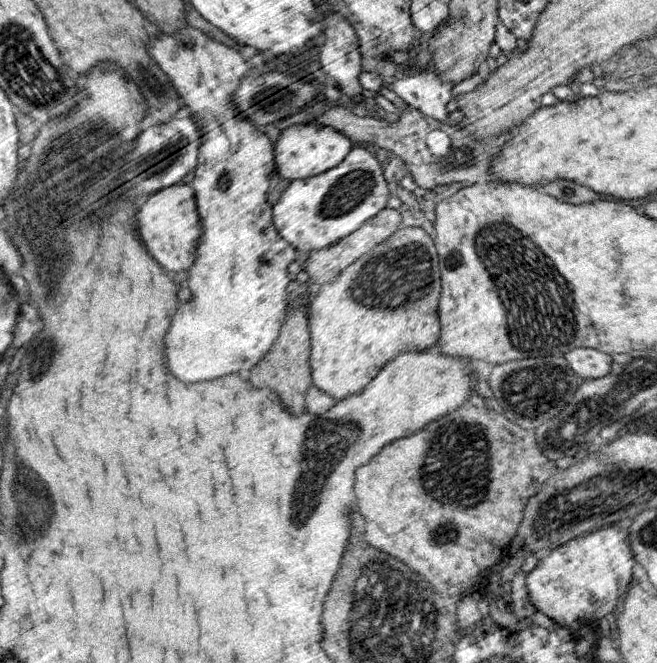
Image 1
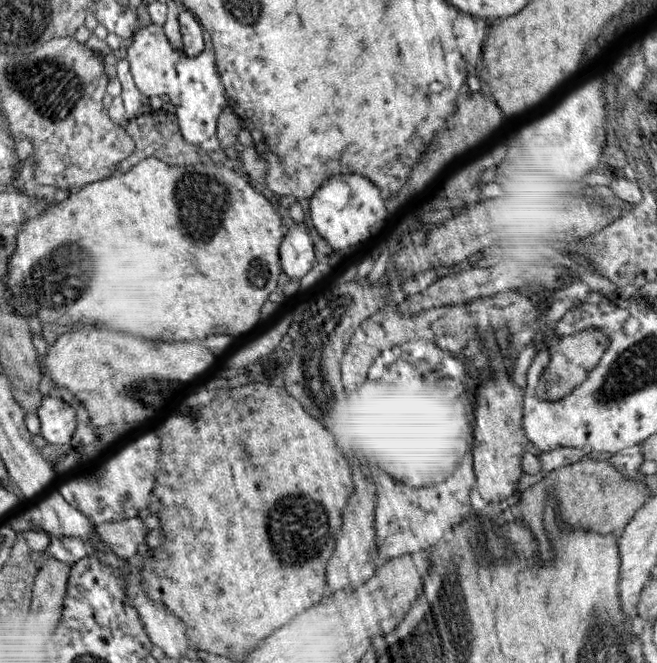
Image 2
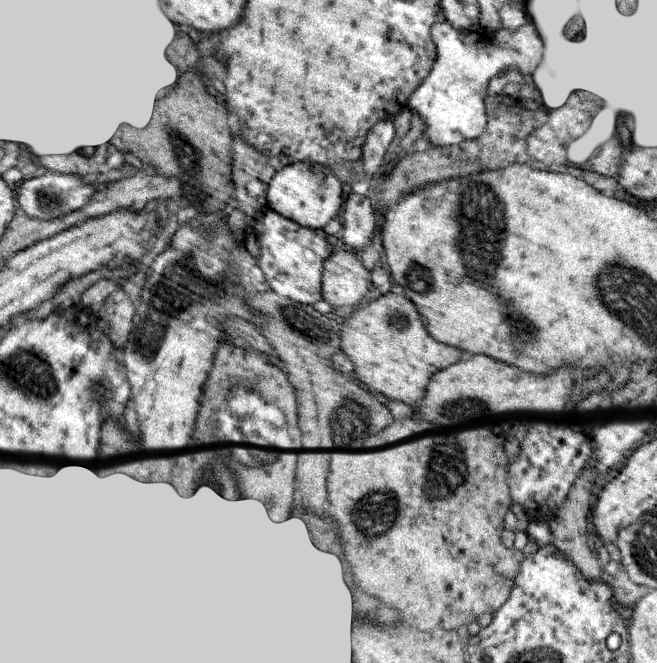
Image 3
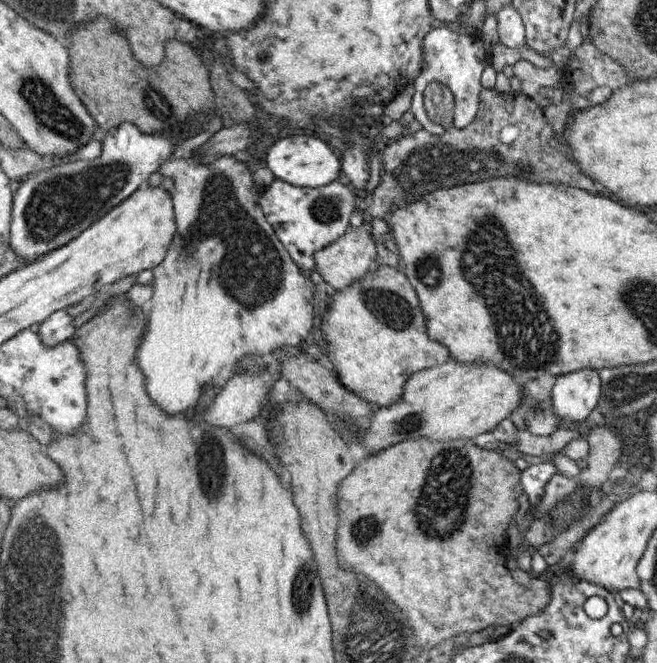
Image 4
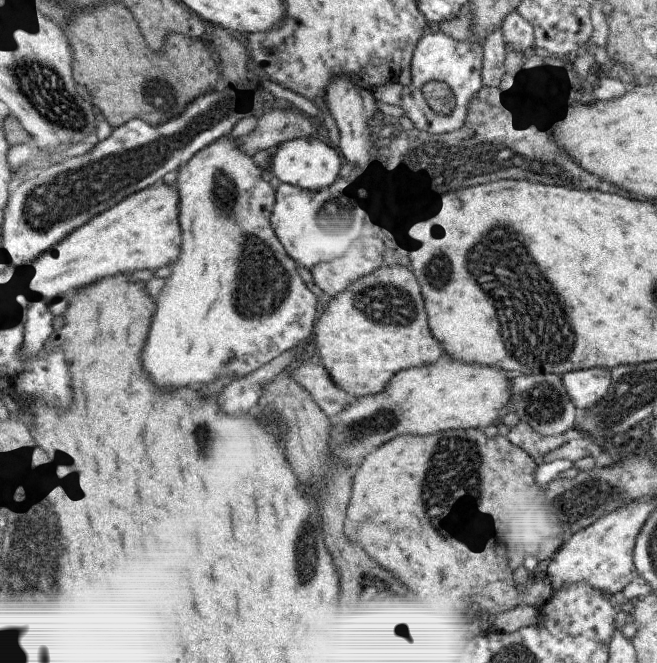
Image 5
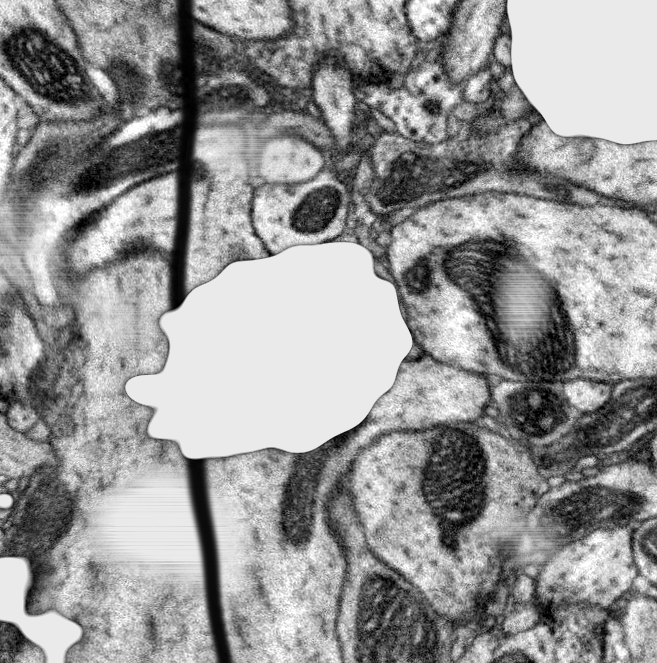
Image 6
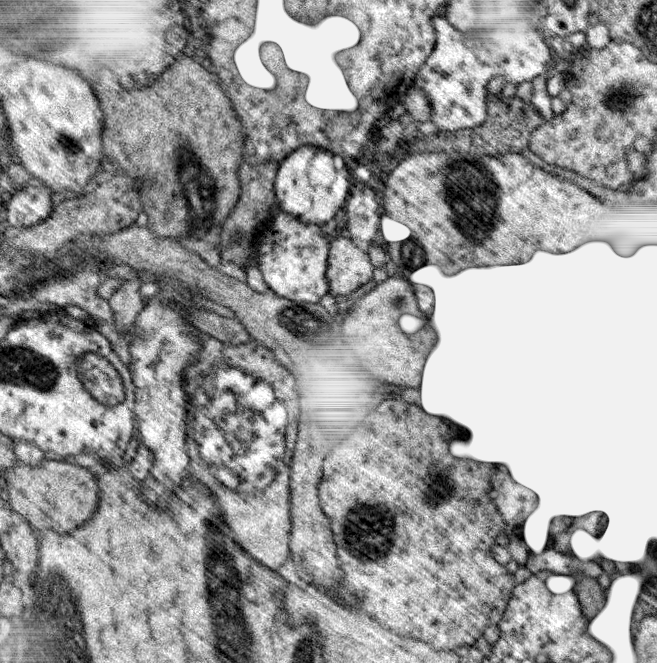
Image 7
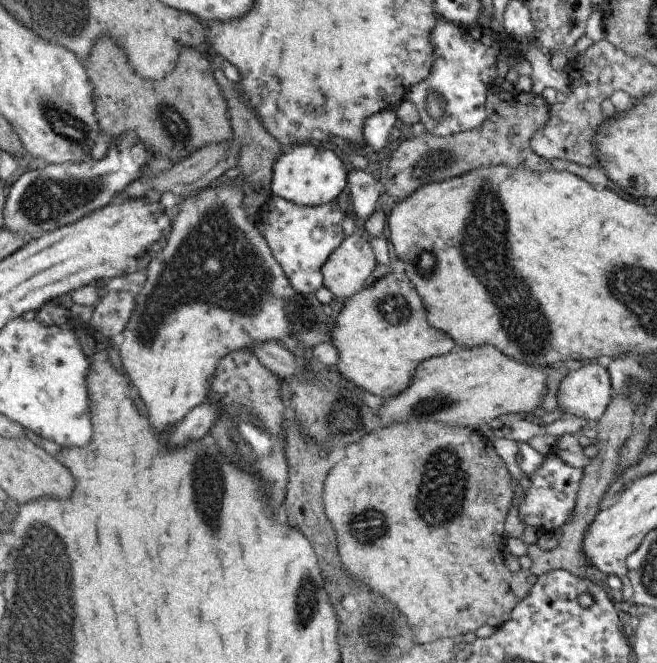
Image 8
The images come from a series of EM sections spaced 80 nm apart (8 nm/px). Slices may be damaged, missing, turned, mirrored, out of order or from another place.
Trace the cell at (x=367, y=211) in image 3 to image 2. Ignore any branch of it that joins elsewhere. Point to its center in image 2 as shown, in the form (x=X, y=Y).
(x=297, y=255)

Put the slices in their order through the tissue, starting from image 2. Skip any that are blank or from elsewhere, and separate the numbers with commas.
2, 7, 3, 8, 4, 5, 6, 1

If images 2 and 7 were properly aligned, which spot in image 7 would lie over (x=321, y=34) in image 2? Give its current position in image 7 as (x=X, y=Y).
(x=329, y=8)

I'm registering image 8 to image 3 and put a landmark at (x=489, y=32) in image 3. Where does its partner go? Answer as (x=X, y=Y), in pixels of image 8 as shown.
(x=491, y=31)

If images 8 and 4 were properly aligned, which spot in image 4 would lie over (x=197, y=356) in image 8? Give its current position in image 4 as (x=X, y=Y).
(x=203, y=349)

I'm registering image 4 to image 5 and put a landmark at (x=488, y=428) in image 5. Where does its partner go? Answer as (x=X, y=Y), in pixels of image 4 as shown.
(x=485, y=436)

